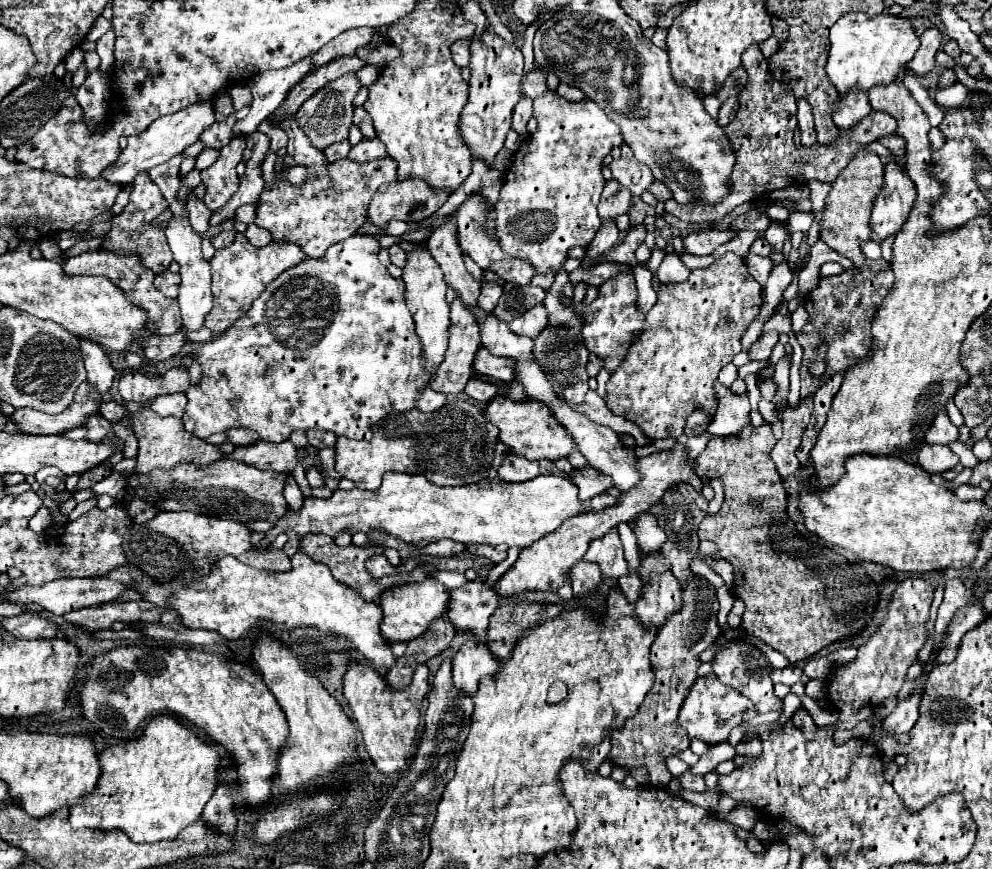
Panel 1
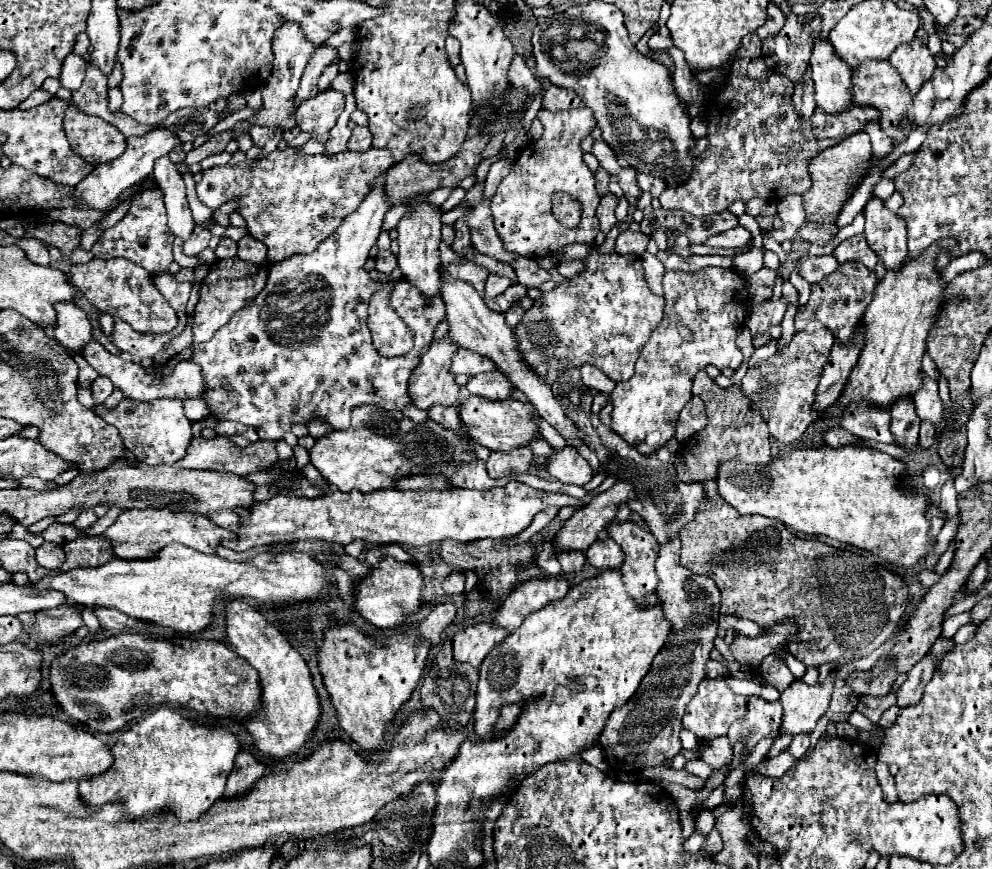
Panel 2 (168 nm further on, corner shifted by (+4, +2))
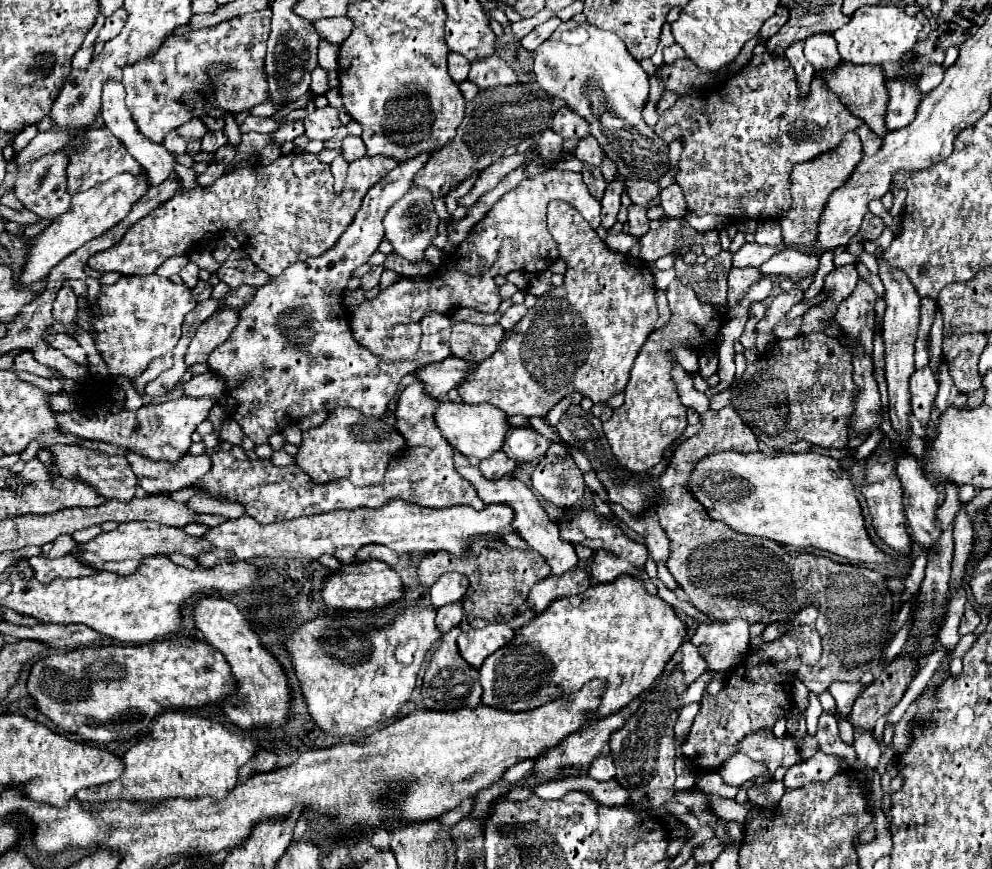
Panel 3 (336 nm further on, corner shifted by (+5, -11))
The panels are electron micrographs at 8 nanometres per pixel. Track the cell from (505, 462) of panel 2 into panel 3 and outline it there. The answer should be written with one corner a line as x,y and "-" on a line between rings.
503,451
501,453
495,453
491,455
487,461
481,461
479,463
479,469
483,473
483,477
487,479
501,479
505,475
513,475
515,469
517,469
517,463
511,461
511,457
507,457

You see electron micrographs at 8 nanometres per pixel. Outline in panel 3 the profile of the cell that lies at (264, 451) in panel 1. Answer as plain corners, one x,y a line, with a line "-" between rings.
187,453
175,465
163,465
161,461
151,461
149,457
127,455
127,461
137,475
139,485
147,493
171,493
177,489
185,489
195,485
211,467
211,459
207,453
191,455

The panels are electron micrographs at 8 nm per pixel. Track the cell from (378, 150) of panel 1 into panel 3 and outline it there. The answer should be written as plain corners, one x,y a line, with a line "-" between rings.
345,137
341,151
343,151
345,161
355,161
355,159
365,157
365,143
361,137

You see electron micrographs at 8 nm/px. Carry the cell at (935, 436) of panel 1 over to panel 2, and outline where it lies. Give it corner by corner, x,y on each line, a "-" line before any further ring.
922,372
922,386
918,388
916,396
912,396
916,404
916,412
920,420
928,420
932,424
944,422
944,412
942,412
942,400
938,396
938,382

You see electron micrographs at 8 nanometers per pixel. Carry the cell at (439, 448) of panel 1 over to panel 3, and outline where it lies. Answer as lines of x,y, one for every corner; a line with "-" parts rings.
335,409
323,425
313,427
303,433
303,443
295,455
295,463
315,481
315,483
335,483
341,479
353,485
377,485
383,481
389,465
395,457
403,455
405,439
401,433
383,433
383,421
363,417
355,409

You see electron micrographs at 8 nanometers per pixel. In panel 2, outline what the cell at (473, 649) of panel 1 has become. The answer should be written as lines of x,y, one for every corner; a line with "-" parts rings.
482,622
482,624
460,628
452,638
454,640
454,658
458,662
468,662
474,668
478,668
482,664
482,660
486,658
486,654
496,644
500,644
506,636
508,636
508,632
492,622

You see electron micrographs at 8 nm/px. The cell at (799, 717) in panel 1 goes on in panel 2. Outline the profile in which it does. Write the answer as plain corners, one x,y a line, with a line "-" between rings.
796,734
788,750
796,760
802,760
806,756
808,748
810,748
810,734

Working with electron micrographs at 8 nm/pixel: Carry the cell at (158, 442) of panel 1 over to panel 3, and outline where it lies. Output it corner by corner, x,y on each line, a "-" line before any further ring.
179,397
173,401
165,401
159,405
143,405
137,411
103,411
103,409
89,409
89,411
71,411
71,413
57,413
59,425
67,429
67,433
91,439
91,441
105,441
113,443
115,447
127,449
127,453
137,453
155,461
165,461
175,465
191,447
191,435
195,427
207,419
209,409
215,401
209,397
193,399
193,397

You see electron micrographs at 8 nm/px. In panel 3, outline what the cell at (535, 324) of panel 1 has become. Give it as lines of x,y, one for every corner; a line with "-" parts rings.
513,305
513,307
509,307
509,309
503,313
499,325
501,325
505,331
509,331
509,329
513,329
513,327
517,325
517,321
519,321
525,313
527,313
527,307
525,307
525,305

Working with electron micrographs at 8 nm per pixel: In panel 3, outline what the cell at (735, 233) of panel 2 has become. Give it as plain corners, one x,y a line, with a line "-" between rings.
745,243
739,251
733,253
733,267
759,267
763,265
771,255
779,253
787,249
785,245
779,247
779,249
773,249
773,247
767,247
767,245
759,245
759,243

